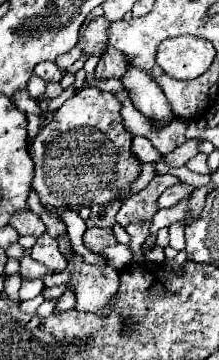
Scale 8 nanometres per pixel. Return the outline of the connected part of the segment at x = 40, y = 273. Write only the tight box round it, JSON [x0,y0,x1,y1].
[20,251,119,315]

